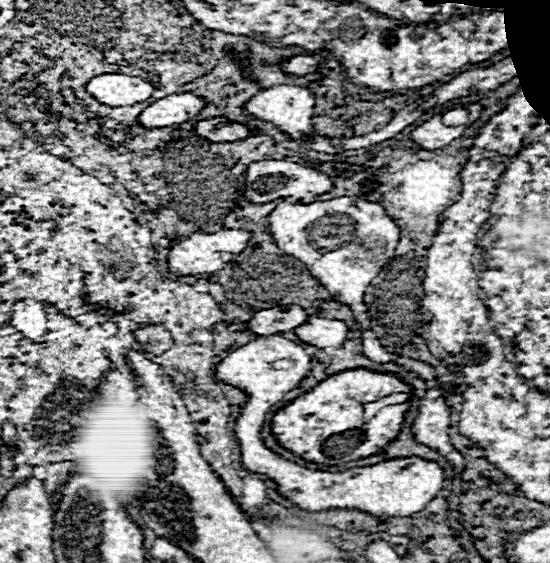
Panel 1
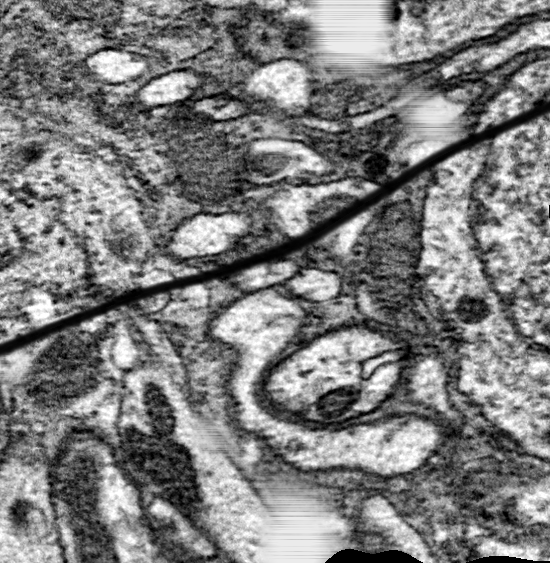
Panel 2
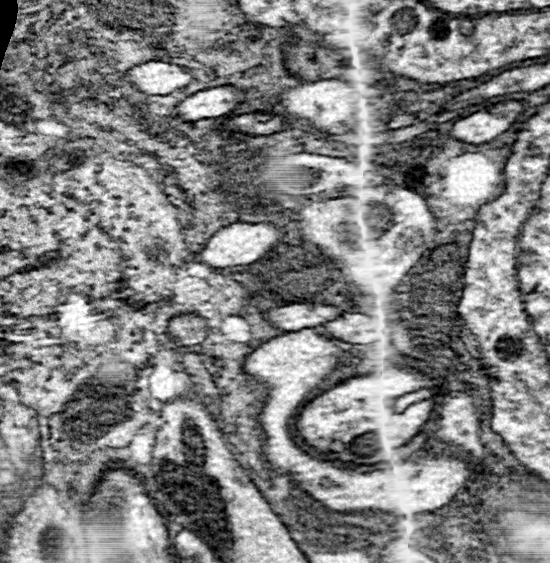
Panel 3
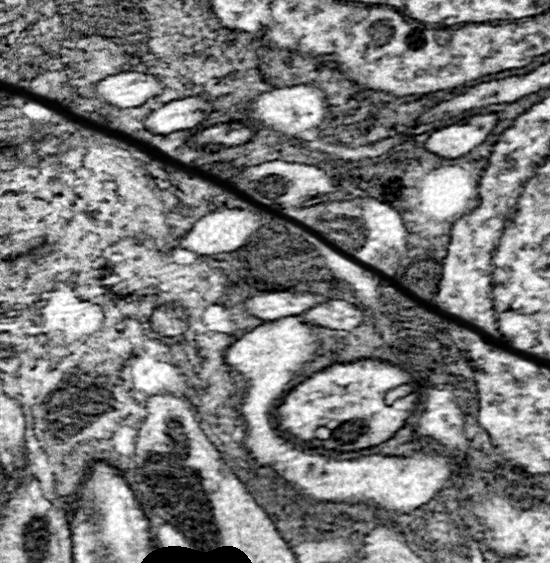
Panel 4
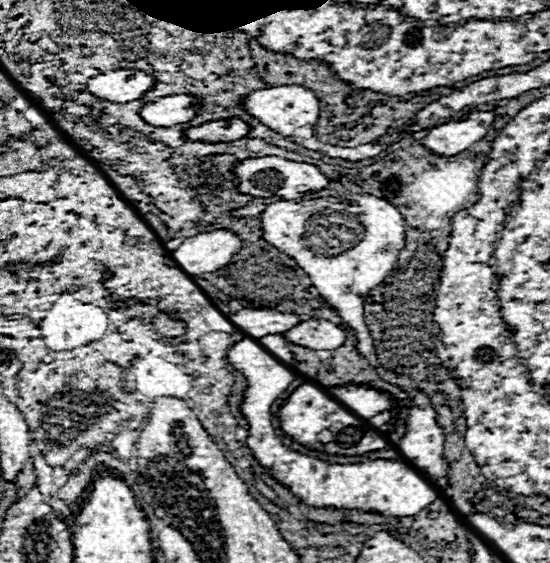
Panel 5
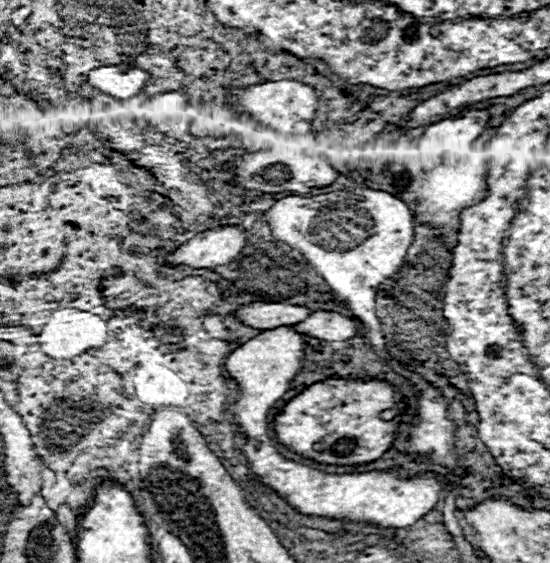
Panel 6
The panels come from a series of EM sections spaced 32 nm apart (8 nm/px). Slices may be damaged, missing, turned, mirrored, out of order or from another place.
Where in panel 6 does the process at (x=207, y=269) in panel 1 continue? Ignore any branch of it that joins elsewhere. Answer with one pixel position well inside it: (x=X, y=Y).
(x=214, y=248)

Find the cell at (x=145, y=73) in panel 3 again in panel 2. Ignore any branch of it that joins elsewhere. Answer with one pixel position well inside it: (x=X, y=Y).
(x=113, y=66)

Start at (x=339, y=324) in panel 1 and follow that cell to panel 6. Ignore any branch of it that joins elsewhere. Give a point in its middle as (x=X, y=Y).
(x=328, y=327)

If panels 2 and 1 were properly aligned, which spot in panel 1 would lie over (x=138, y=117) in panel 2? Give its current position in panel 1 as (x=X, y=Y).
(x=135, y=140)

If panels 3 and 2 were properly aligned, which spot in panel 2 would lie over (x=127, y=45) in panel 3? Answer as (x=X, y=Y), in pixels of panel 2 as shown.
(x=76, y=35)

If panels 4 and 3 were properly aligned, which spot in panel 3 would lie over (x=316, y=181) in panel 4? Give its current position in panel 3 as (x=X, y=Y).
(x=342, y=174)

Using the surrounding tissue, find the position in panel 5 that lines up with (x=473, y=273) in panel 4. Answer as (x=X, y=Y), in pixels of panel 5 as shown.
(x=475, y=265)

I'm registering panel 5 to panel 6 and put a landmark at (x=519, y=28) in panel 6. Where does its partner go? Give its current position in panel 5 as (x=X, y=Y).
(x=523, y=30)

